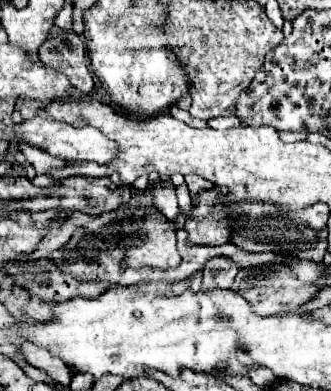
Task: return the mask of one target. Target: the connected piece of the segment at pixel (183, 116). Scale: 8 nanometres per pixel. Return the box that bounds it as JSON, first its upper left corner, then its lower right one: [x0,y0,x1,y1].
[170,106,208,128]

